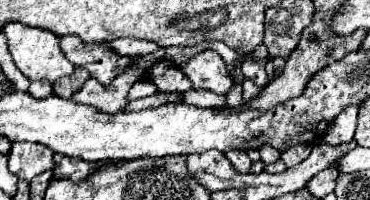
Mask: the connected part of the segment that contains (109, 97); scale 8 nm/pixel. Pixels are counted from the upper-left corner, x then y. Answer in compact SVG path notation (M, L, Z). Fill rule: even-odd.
M130 67L122 71L110 85L100 85L96 79L88 79L84 87L72 97L76 101L82 101L86 105L92 105L96 109L102 109L102 113L122 113L124 107L130 103L128 91L130 87L140 79L138 67Z

